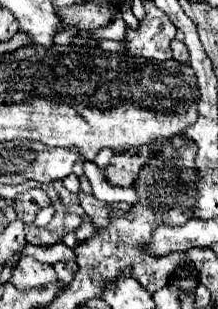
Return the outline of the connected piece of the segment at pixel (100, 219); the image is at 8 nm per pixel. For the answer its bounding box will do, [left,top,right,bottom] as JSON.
[77,191,132,227]

